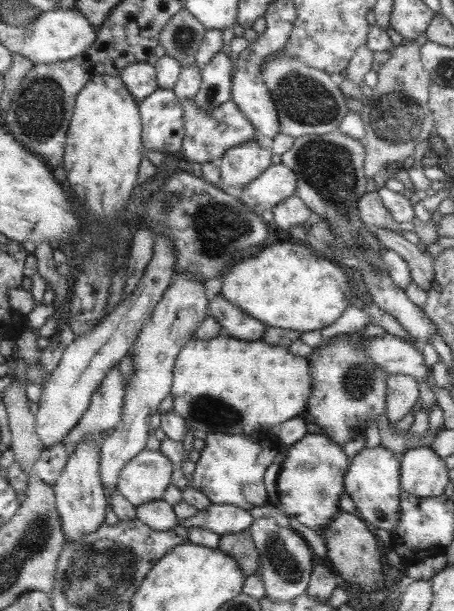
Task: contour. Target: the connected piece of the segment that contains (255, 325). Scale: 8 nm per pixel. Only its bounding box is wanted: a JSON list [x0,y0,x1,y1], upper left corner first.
[207,293,265,341]

